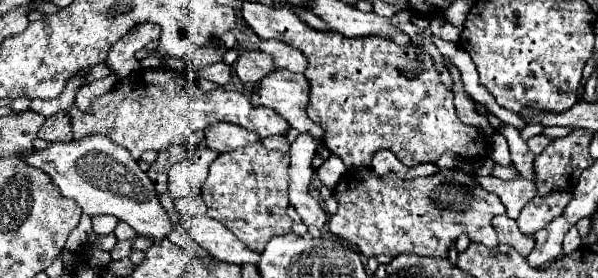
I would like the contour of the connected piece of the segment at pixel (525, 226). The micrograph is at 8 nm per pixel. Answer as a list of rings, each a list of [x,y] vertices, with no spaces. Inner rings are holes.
[[[551,191],[549,195],[543,197],[533,197],[527,207],[523,207],[517,225],[523,233],[535,235],[537,231],[545,229],[555,217],[562,215],[567,203],[571,201],[569,191]]]

